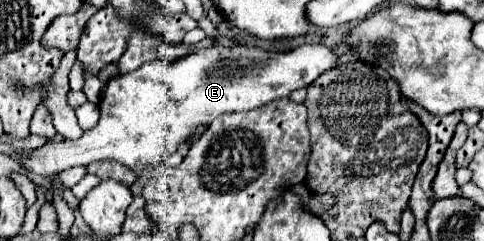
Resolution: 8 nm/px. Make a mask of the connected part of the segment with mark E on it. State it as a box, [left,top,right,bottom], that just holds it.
[22,45,338,195]

